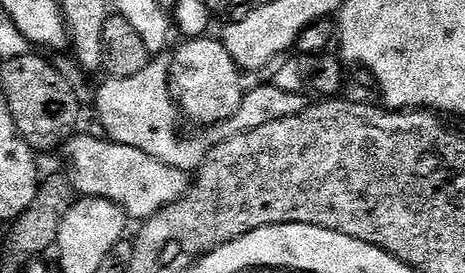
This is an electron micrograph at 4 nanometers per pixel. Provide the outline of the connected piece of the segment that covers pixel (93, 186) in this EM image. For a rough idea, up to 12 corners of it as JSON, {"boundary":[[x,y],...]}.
{"boundary":[[101,137],[64,144],[68,180],[146,220],[188,173]]}

